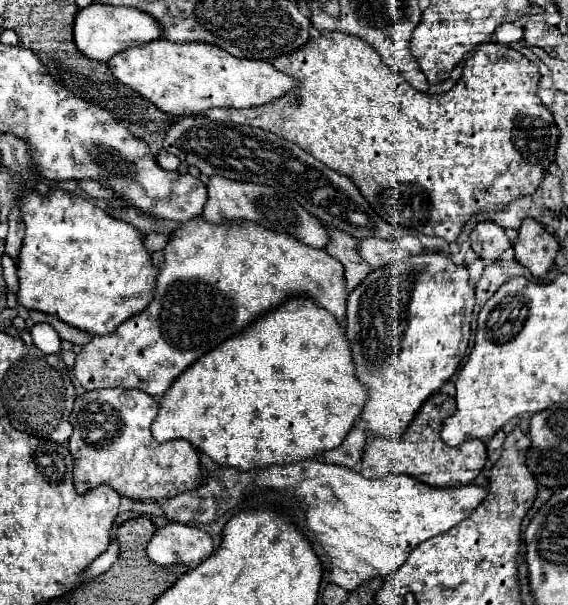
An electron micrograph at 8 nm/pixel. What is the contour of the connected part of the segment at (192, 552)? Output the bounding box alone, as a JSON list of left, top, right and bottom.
[146,522,214,568]

